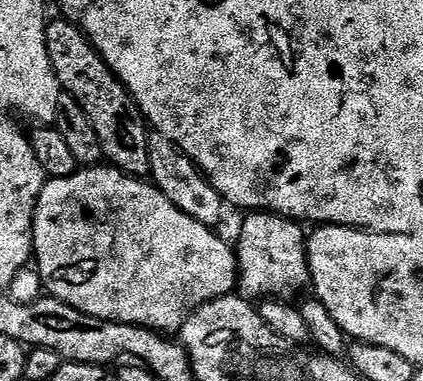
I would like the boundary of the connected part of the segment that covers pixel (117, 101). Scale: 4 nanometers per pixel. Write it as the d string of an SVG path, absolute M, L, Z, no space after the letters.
M63 17L49 22L46 26L46 47L50 53L50 63L58 77L61 88L82 105L86 117L98 133L104 159L122 173L133 175L135 179L147 180L150 169L150 128L144 121L144 114L132 100L132 94L118 81L118 77L106 65L95 45L88 40L84 30L76 23Z

